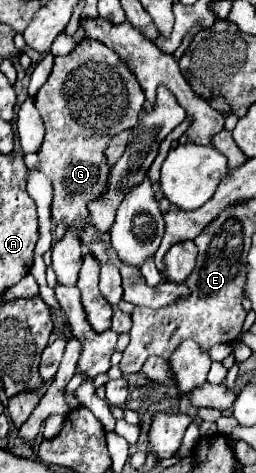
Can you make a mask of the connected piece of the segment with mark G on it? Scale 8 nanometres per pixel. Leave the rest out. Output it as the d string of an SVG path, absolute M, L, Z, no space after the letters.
M84 37L74 51L64 57L56 57L54 69L48 81L40 87L34 97L34 105L40 111L40 117L46 127L44 143L40 145L38 167L50 179L54 187L52 197L52 219L54 223L64 223L66 229L80 219L88 219L88 199L96 199L96 195L104 195L104 187L108 187L108 161L104 159L104 151L112 137L124 129L132 129L138 123L138 115L146 103L144 91L140 89L136 77L130 73L126 63L102 43Z

